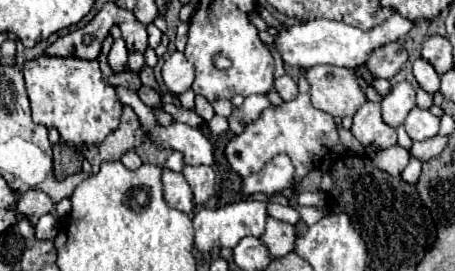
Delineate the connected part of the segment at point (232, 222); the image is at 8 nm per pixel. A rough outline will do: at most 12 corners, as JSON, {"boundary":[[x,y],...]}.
{"boundary":[[242,200],[194,214],[194,246],[234,248],[260,236],[266,204]]}

